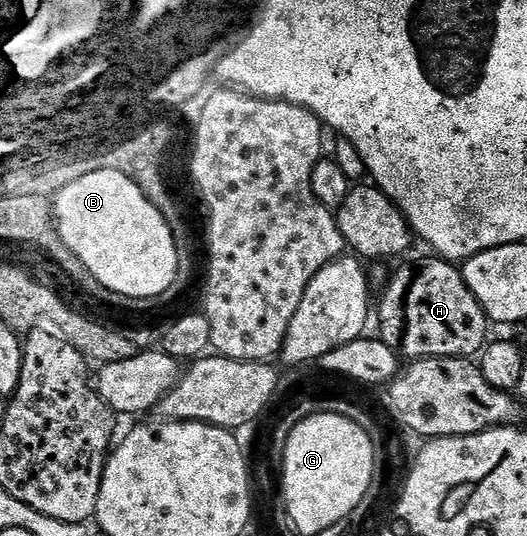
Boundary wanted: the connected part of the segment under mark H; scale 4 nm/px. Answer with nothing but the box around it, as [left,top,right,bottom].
[376,257,488,361]

